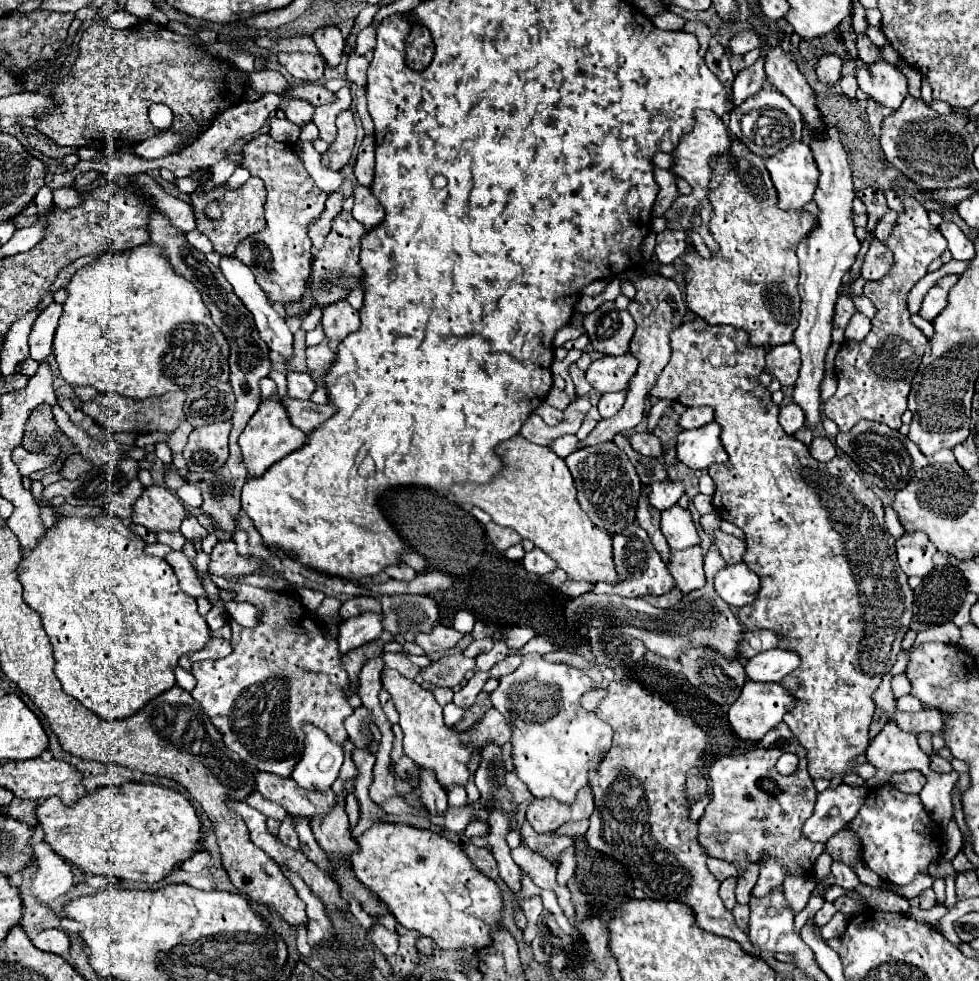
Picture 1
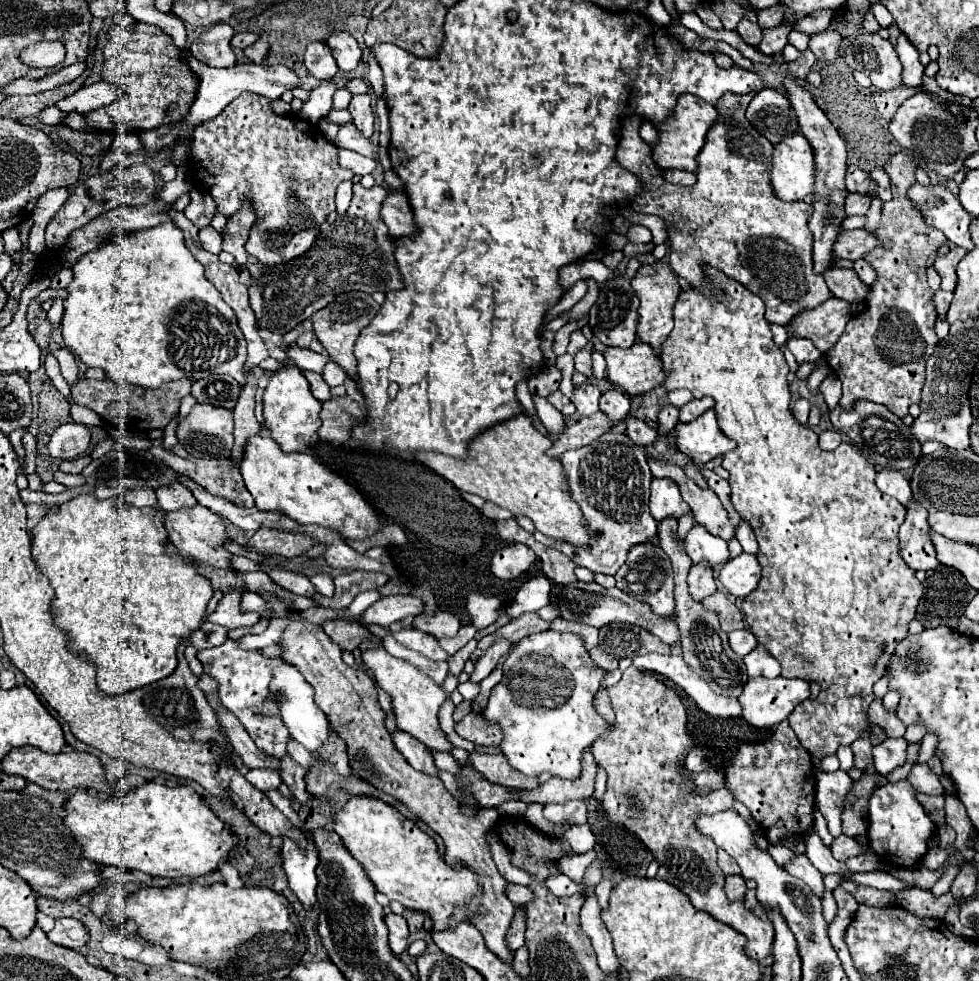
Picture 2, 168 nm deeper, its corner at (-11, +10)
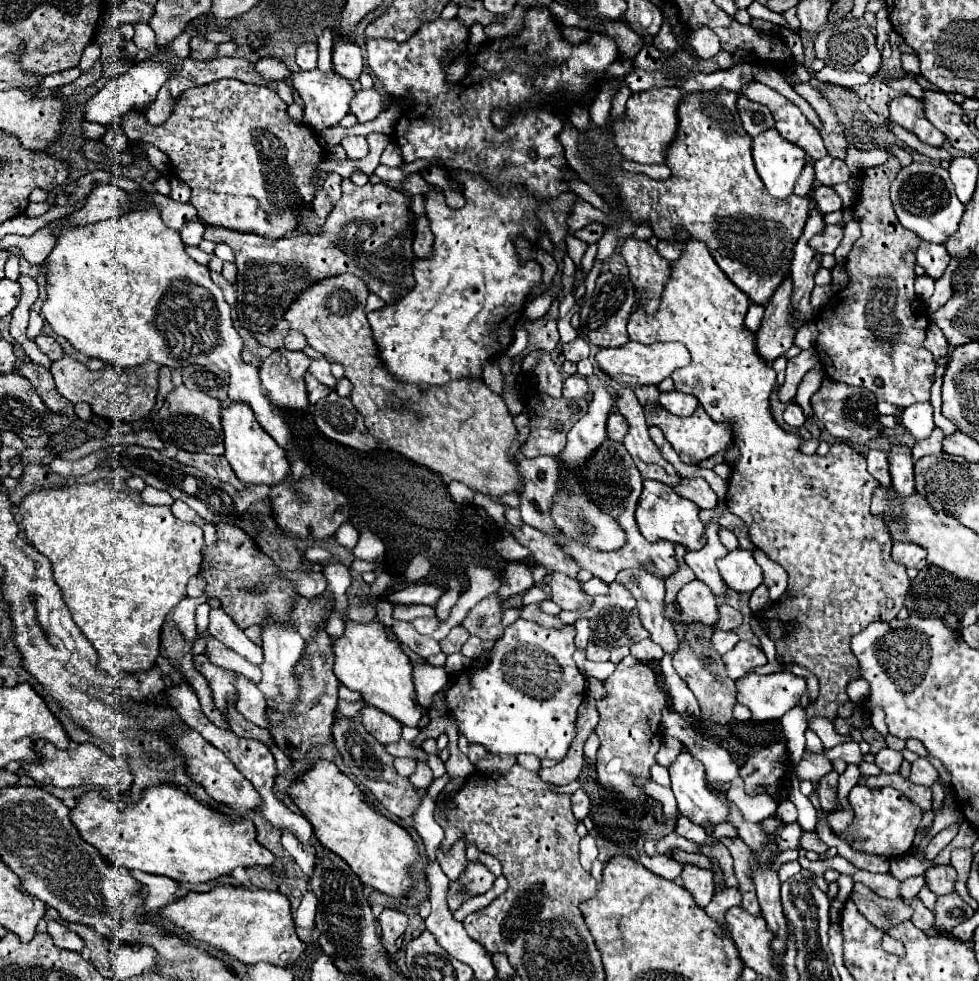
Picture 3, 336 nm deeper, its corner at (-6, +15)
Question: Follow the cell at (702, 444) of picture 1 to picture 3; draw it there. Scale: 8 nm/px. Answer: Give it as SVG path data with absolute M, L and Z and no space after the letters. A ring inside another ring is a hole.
M647 403L643 409L645 409L647 425L649 427L655 425L663 431L663 435L673 445L677 455L681 455L683 463L699 465L701 461L713 457L715 453L719 453L731 445L731 429L717 421L711 421L711 417L705 413L705 409L701 409L701 405L695 409L695 413L691 417L675 417L675 415L667 413L665 409L661 409L657 403Z

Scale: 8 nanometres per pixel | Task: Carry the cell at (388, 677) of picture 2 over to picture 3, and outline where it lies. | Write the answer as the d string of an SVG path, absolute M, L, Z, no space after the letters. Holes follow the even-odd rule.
M345 621L345 631L339 639L331 641L333 645L333 673L337 679L349 687L351 691L361 693L361 699L387 715L395 717L399 723L417 727L423 709L415 703L415 689L411 679L411 663L409 657L403 653L403 649L397 645L397 641L391 641L387 635L385 625L379 621L369 623L357 623L357 621Z

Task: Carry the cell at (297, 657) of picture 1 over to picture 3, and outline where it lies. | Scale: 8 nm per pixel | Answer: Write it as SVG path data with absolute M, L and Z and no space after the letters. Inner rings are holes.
M197 655L195 657L195 669L201 671L201 675L209 681L211 687L211 695L213 701L217 705L217 709L225 711L227 709L227 699L235 699L237 701L237 691L235 691L235 673L221 669L217 665L213 665L207 655Z

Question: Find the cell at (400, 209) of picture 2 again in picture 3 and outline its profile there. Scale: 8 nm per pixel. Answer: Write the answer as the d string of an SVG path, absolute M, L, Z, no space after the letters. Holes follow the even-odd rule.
M415 217L415 239L413 239L413 251L419 259L431 257L433 251L433 233L429 229L429 219Z

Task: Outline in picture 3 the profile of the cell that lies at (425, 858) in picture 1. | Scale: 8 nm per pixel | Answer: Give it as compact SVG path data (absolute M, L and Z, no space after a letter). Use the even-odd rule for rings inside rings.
M317 759L311 769L285 789L285 793L313 825L315 839L329 851L337 853L353 869L361 883L391 897L401 897L409 891L409 867L419 863L413 839L403 827L375 811L365 793L349 777L345 777L335 763Z

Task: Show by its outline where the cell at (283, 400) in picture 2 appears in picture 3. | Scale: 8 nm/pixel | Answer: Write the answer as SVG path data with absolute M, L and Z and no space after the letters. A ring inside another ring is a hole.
M285 347L275 349L259 367L261 385L275 407L305 409L309 405L305 391L305 373L311 357L303 351L289 351Z

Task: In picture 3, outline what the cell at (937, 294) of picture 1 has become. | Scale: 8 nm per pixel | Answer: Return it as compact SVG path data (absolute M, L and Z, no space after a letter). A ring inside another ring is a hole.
M923 241L923 245L917 247L917 265L921 265L933 279L939 279L949 265L949 253L945 245L933 245Z

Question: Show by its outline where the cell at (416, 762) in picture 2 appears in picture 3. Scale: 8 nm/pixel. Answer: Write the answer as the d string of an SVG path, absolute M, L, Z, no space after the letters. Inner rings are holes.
M365 705L361 711L361 723L363 727L379 741L379 743L395 743L401 739L401 723L393 719L391 715L379 711L373 705Z

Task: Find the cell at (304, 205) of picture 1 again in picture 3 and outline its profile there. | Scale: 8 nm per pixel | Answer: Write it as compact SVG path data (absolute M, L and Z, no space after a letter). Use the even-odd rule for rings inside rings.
M219 79L187 89L175 101L173 113L165 125L153 127L145 121L145 115L137 111L127 113L121 121L123 131L131 141L149 143L169 157L177 177L191 187L189 201L205 223L233 231L253 231L267 239L281 239L285 235L293 235L297 215L303 211L307 201L313 201L313 169L323 161L325 151L307 125L293 123L289 119L287 105L271 87L247 85L237 79Z

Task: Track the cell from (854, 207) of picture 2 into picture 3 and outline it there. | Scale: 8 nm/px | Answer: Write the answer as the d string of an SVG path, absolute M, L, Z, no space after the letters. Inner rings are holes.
M825 185L815 187L813 199L815 199L815 205L817 205L819 213L831 213L831 211L843 209L841 199L839 199L839 195L833 191L833 187L825 187Z

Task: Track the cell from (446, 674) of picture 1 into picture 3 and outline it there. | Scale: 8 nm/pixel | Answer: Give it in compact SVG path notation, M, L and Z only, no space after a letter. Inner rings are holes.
M455 627L453 631L449 631L445 641L441 641L439 645L445 655L451 655L451 653L459 653L467 639L469 639L469 631L465 627Z

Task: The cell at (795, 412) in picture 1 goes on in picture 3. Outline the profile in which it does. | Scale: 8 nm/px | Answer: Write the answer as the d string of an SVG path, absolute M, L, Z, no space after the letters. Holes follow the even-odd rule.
M789 403L789 405L785 407L783 419L785 419L787 425L791 425L791 427L795 427L795 429L799 429L799 427L805 425L805 415L803 415L803 411L801 411L801 407L799 407L797 403Z

